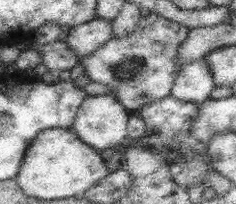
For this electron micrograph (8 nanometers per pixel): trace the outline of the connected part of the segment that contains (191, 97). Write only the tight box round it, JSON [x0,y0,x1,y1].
[170,58,214,104]

